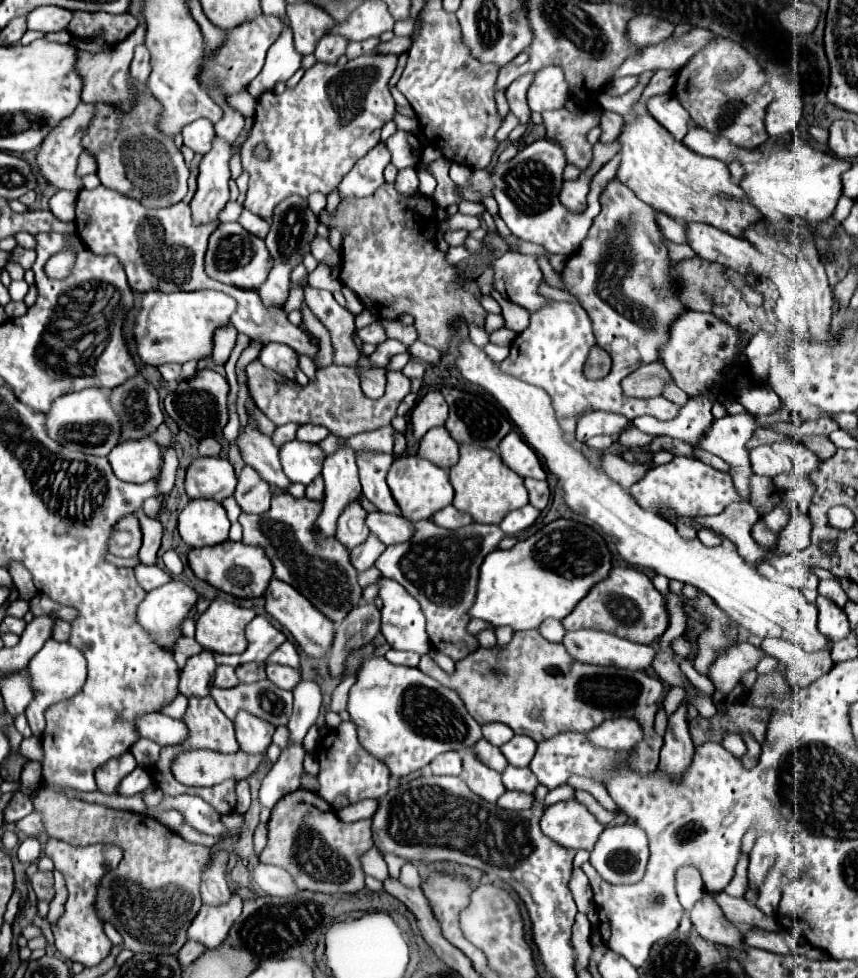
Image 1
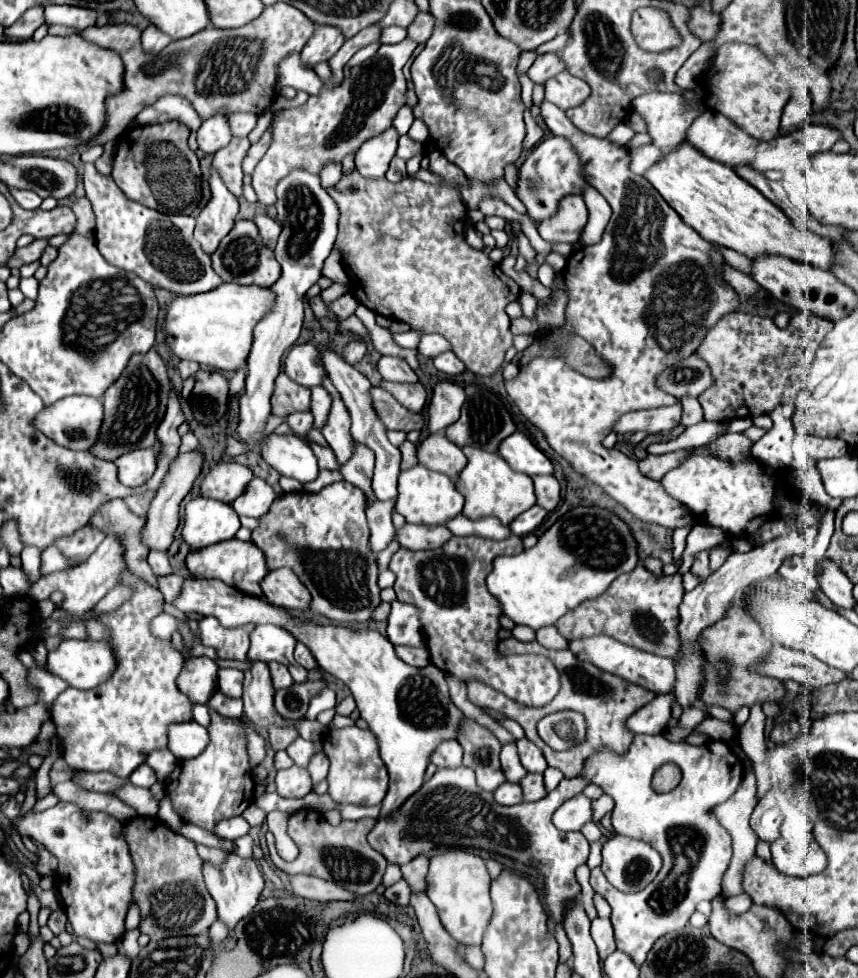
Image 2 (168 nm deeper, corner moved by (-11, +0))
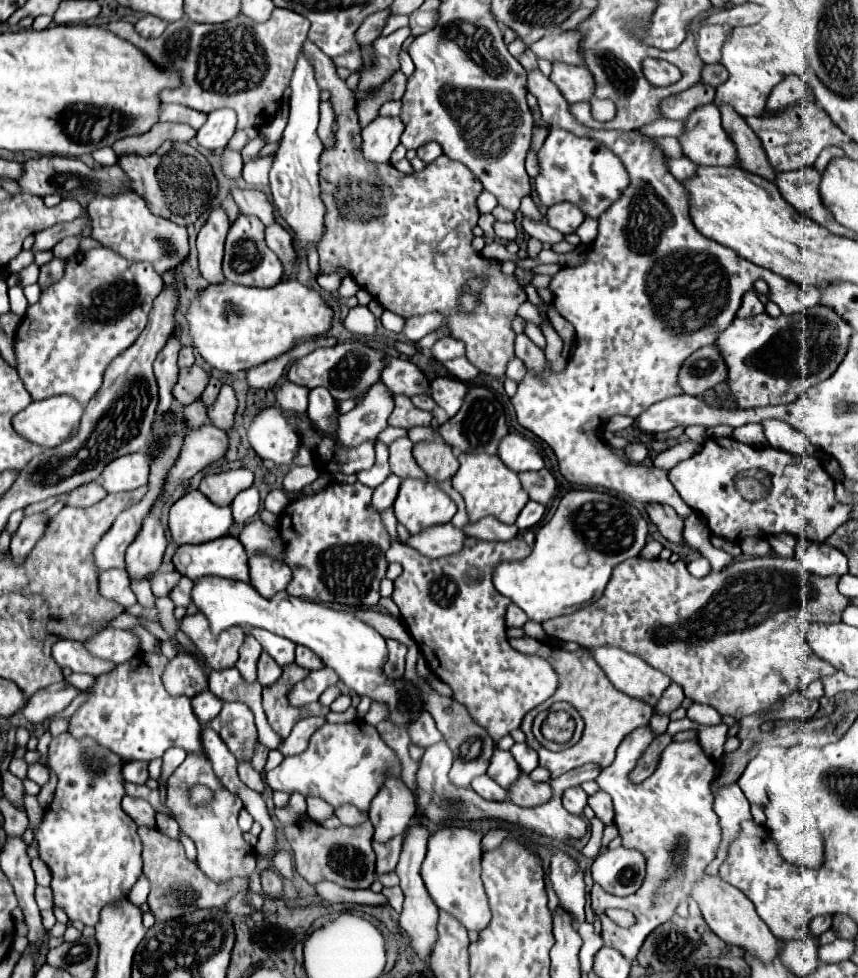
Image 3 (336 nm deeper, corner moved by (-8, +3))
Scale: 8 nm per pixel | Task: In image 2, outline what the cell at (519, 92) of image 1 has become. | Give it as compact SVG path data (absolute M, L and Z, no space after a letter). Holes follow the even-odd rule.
M546 53L536 57L534 65L528 69L528 77L534 85L544 85L550 77L560 73L564 69L564 63L558 59L556 53Z

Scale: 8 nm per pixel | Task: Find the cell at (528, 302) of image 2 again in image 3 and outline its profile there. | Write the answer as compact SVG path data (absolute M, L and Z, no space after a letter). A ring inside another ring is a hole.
M527 322L527 328L525 328L525 334L539 346L539 348L545 348L545 336L541 332L539 326L535 326L533 322Z

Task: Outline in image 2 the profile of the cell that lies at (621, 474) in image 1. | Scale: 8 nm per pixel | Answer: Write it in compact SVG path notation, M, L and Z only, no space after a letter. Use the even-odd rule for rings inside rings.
M676 451L676 453L666 453L666 455L648 455L646 459L638 461L638 469L644 471L644 477L660 481L668 469L678 467L686 457L690 457L690 451Z

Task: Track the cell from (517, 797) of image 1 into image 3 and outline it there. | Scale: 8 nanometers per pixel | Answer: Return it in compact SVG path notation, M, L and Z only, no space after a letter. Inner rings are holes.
M477 776L471 782L471 788L485 800L507 800L507 790L501 788L495 780L491 780L489 776Z

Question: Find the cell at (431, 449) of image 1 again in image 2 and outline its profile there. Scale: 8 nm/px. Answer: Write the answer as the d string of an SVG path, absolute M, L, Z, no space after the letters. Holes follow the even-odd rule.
M440 431L436 435L428 435L418 445L418 463L428 469L446 473L456 481L460 471L466 467L466 455L446 437L444 431Z

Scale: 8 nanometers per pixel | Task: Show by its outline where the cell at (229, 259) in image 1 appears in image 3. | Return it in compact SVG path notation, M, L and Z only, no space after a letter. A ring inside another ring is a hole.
M239 216L227 234L225 256L223 256L223 274L229 282L255 288L271 288L283 278L283 266L279 258L265 244L265 226L255 216Z

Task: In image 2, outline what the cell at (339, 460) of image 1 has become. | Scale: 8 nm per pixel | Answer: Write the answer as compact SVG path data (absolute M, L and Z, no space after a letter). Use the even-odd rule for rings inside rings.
M328 377L322 381L322 387L332 395L332 409L330 409L328 423L322 429L322 435L328 441L328 445L334 449L336 459L342 467L346 461L350 461L354 447L356 447L356 441L352 439L352 433L350 433L352 421L350 421L350 413L346 411L346 407L340 401L340 393L334 389L332 381L328 381Z

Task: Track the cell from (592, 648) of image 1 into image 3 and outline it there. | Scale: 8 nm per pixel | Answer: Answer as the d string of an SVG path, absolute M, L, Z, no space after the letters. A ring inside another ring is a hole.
M601 646L591 652L617 690L643 700L649 706L657 706L663 690L671 684L669 676L655 670L635 654L627 654L615 646Z

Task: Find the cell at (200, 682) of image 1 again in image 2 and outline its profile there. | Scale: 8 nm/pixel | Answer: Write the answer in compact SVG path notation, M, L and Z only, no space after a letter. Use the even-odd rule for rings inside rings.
M190 657L178 677L178 689L182 689L192 703L208 703L208 697L216 691L216 677L218 665L212 659Z

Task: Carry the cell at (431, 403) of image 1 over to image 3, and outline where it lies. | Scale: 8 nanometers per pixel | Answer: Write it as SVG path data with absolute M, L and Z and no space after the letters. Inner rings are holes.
M435 378L431 384L431 398L437 402L437 406L441 406L447 412L449 418L457 414L467 392L469 392L469 386L453 378Z

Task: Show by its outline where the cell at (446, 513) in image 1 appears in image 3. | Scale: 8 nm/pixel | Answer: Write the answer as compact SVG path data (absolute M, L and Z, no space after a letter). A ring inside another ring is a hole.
M487 516L477 524L469 524L465 528L465 534L473 538L481 538L481 540L511 540L519 534L519 530L515 524L509 526L509 524L499 522L493 516Z

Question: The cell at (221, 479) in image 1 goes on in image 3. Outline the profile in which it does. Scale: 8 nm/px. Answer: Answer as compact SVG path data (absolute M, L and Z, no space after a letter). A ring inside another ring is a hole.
M245 468L239 470L227 470L221 474L205 476L201 480L199 490L217 506L229 506L233 498L253 486L253 474Z

